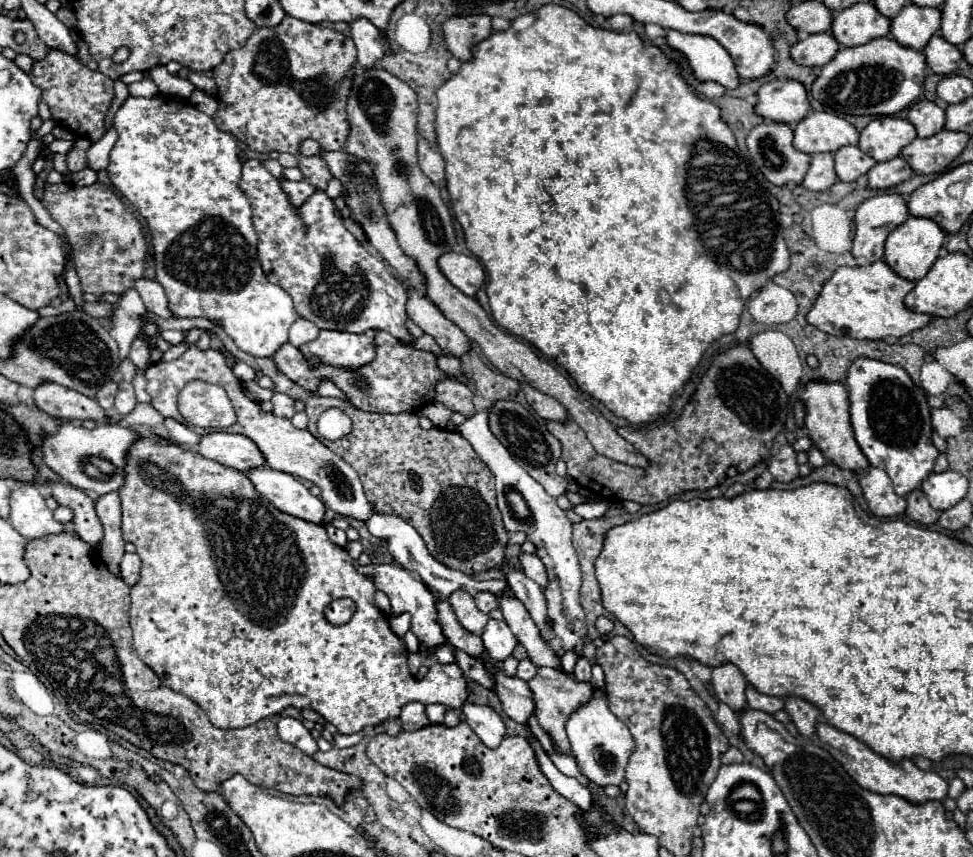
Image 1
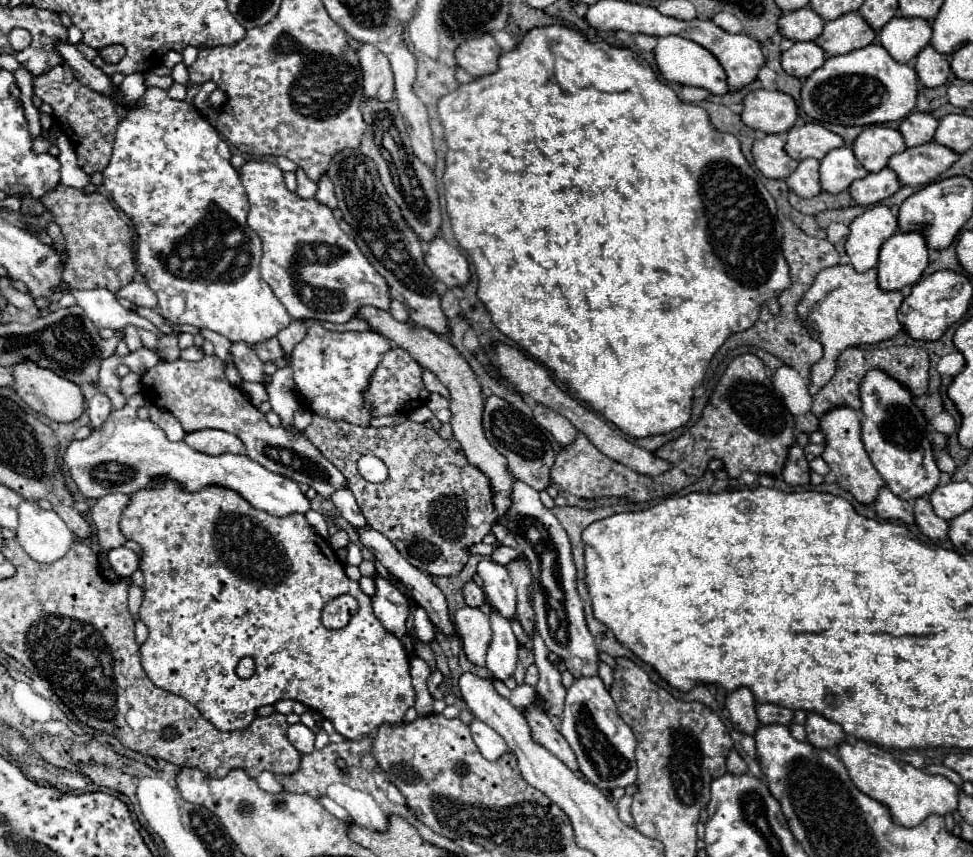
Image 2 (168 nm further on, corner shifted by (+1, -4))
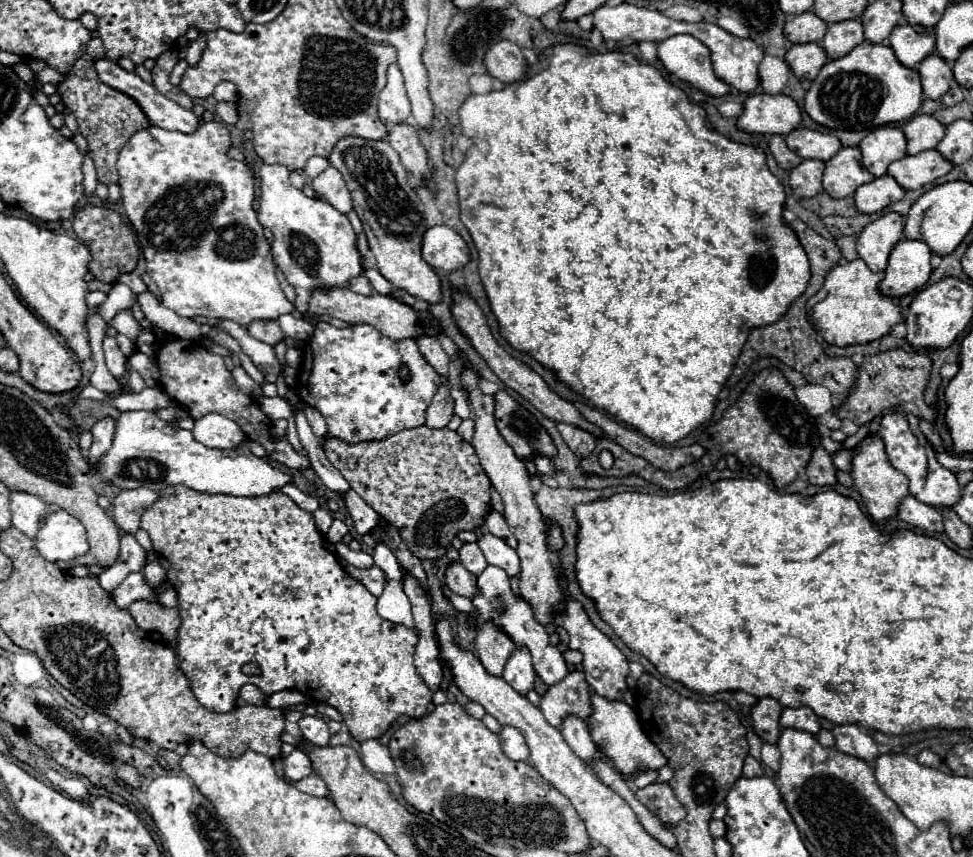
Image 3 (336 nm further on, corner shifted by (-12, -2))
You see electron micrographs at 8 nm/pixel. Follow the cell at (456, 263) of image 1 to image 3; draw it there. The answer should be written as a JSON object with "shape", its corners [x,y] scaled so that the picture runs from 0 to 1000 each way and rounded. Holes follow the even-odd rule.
{"shape":[[[445,264],[435,275],[435,303],[449,315],[468,317],[484,303],[478,280],[461,264]]]}

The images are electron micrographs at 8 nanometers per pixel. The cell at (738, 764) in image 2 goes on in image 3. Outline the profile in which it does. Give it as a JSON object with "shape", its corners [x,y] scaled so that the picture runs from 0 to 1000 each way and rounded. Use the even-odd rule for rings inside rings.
{"shape":[[[768,882],[766,891],[764,891],[764,905],[772,908],[772,905],[782,905],[782,903],[784,903],[784,896],[782,896],[780,887],[776,887],[774,882]]]}

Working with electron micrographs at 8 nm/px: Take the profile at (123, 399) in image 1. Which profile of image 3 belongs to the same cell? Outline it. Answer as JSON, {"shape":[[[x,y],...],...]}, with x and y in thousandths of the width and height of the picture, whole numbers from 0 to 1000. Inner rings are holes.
{"shape":[[[108,392],[106,397],[106,408],[108,408],[108,420],[110,420],[110,429],[118,441],[124,441],[128,436],[131,429],[131,418],[124,413],[122,401],[118,394]]]}

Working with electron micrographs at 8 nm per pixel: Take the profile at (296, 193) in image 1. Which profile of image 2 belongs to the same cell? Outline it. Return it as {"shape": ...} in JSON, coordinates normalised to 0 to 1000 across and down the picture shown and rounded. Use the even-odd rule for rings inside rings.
{"shape":[[[306,196],[302,203],[304,203],[304,212],[306,212],[304,226],[306,226],[308,231],[323,231],[323,226],[325,226],[325,222],[327,222],[325,212],[321,212],[321,210],[312,203],[310,196]]]}

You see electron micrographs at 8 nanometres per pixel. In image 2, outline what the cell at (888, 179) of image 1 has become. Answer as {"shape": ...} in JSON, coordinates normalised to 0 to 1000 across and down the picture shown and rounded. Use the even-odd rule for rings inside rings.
{"shape":[[[909,196],[900,203],[892,203],[890,208],[876,212],[874,229],[882,240],[898,240],[904,233],[915,231],[919,224],[923,224],[925,217],[927,215],[923,205],[915,196]]]}

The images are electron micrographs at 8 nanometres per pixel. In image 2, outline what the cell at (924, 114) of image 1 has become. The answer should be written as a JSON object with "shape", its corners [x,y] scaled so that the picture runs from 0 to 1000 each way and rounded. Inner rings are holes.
{"shape":[[[937,131],[925,145],[925,156],[929,161],[931,173],[939,173],[952,166],[958,166],[960,154],[964,149],[964,140],[952,131]]]}

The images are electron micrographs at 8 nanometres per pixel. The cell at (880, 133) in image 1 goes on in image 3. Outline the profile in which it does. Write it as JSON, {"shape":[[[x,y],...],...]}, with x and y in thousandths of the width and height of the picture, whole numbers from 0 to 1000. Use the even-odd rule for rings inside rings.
{"shape":[[[922,147],[899,149],[885,163],[883,173],[887,180],[887,194],[901,208],[912,203],[916,189],[932,182],[932,163],[928,152]]]}

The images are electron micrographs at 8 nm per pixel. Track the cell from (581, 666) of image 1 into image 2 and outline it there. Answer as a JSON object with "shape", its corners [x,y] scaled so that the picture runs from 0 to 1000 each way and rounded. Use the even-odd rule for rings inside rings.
{"shape":[[[615,789],[594,791],[584,803],[576,856],[584,863],[584,868],[592,877],[596,901],[615,919],[619,922],[629,922],[635,917],[643,919],[656,910],[654,884],[652,884],[654,873],[652,854],[635,835],[633,821]]]}

